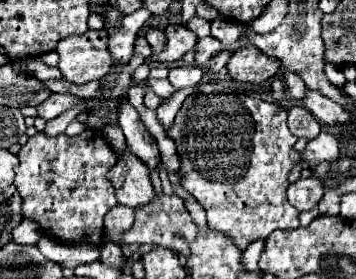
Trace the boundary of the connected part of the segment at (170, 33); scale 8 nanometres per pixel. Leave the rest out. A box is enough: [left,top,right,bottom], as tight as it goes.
[152,24,198,66]

